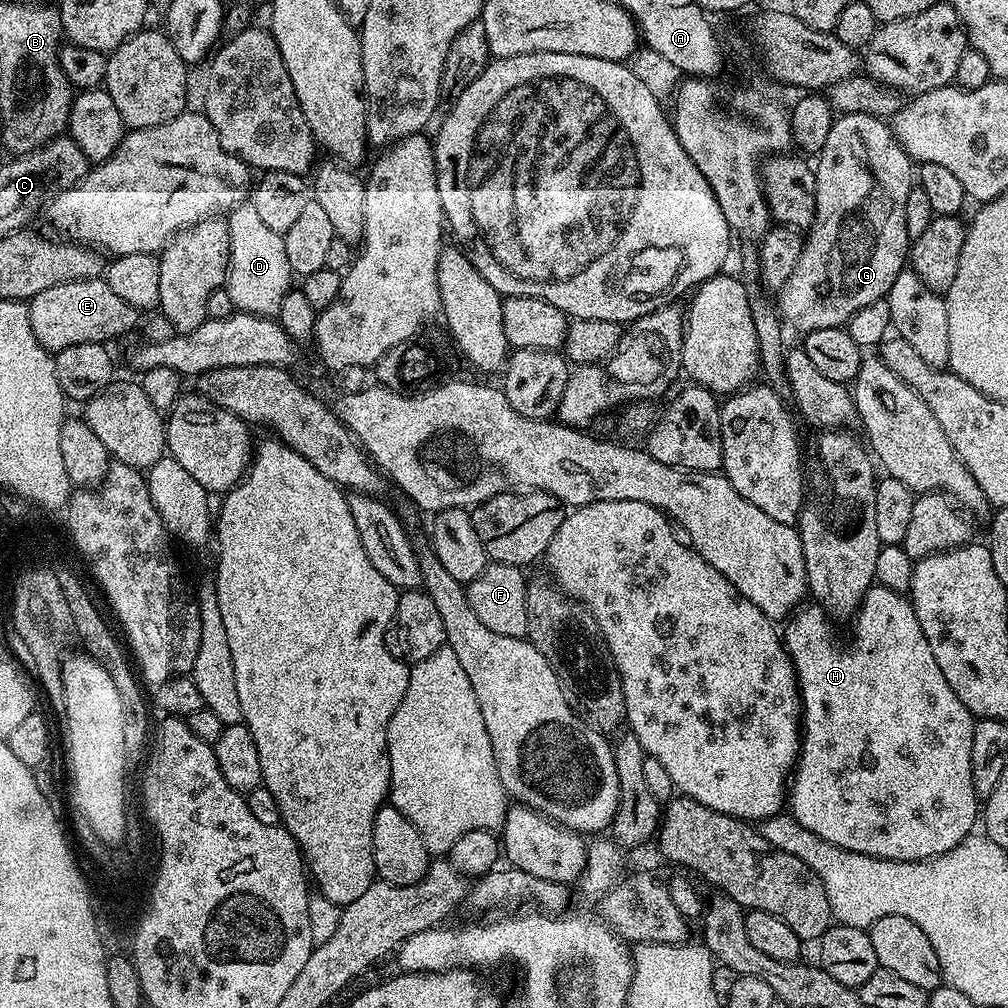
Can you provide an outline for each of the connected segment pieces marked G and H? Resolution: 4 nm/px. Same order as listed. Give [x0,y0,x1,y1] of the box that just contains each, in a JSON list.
[[778,114,914,334],[782,586,978,862]]

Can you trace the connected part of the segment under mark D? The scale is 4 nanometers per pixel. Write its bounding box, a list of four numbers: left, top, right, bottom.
[226,202,294,317]

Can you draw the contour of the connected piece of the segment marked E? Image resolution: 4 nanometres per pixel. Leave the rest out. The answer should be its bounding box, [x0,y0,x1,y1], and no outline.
[28,278,142,354]

